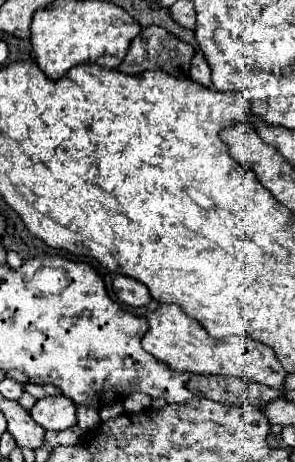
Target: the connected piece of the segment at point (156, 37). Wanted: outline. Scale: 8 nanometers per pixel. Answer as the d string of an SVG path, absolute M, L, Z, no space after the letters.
M146 26L130 44L124 62L118 66L120 72L124 74L142 74L146 70L162 70L168 72L176 78L188 78L190 76L190 62L194 58L194 48L182 40L178 40L176 36L172 36L170 32L166 32L160 26Z

